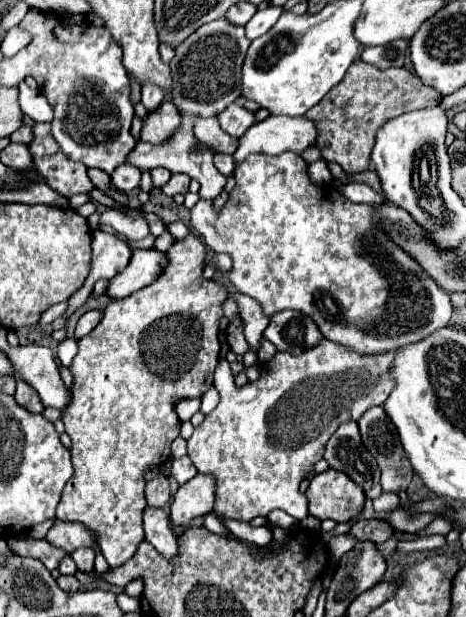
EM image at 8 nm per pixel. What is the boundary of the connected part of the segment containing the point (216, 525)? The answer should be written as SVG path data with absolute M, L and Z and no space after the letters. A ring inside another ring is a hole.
M210 512L210 514L206 514L206 516L202 516L204 518L204 522L202 522L202 526L204 528L208 528L210 532L216 532L216 534L224 534L224 536L228 536L228 538L232 538L222 526L220 526L220 518L214 514L214 512Z

